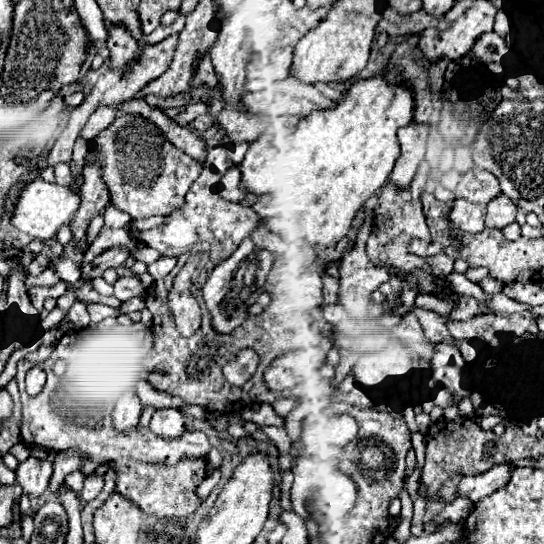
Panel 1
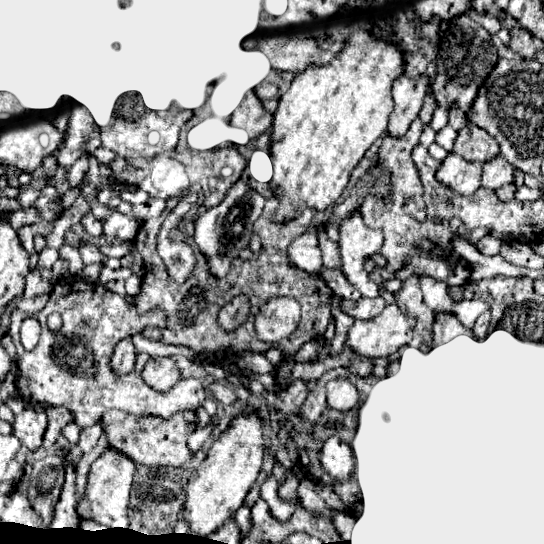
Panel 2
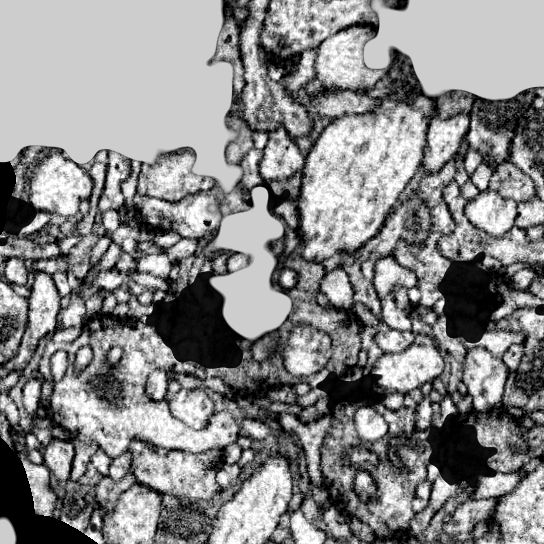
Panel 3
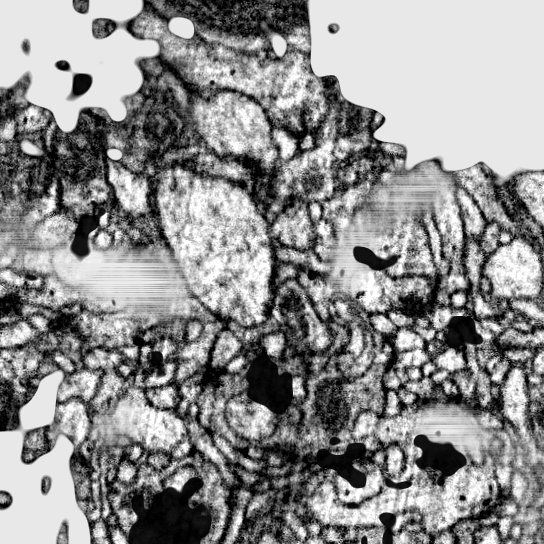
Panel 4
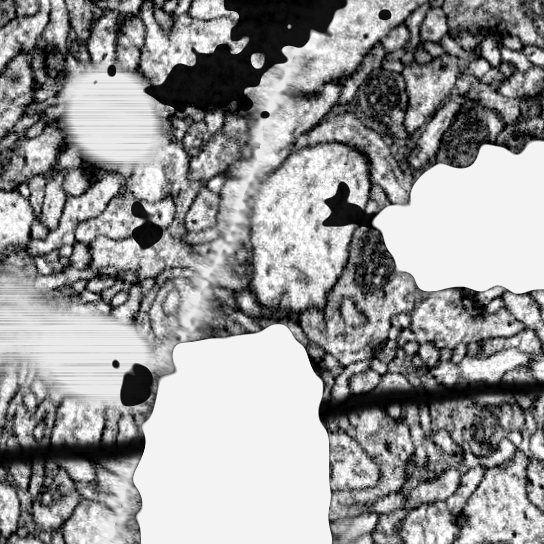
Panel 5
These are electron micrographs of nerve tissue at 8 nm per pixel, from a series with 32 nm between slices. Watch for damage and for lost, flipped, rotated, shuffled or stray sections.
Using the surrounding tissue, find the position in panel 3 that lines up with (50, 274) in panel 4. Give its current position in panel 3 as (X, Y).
(517, 229)

